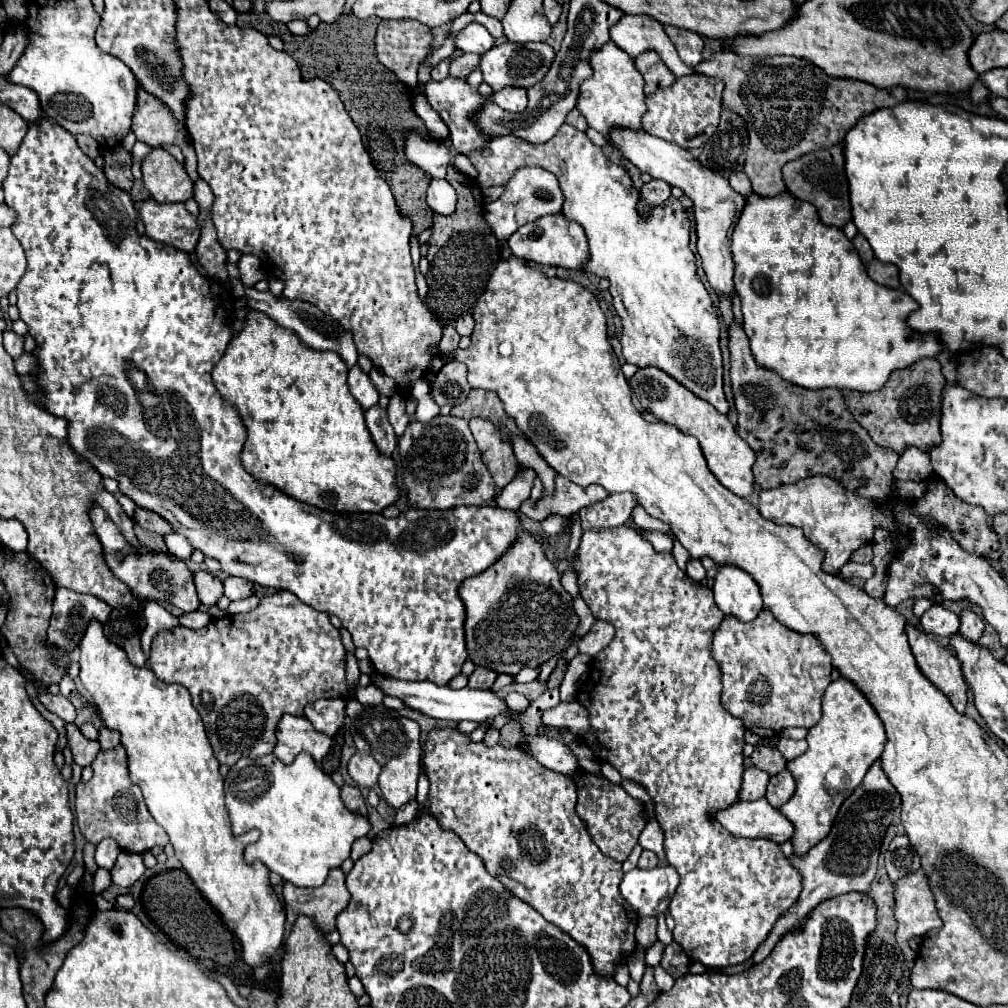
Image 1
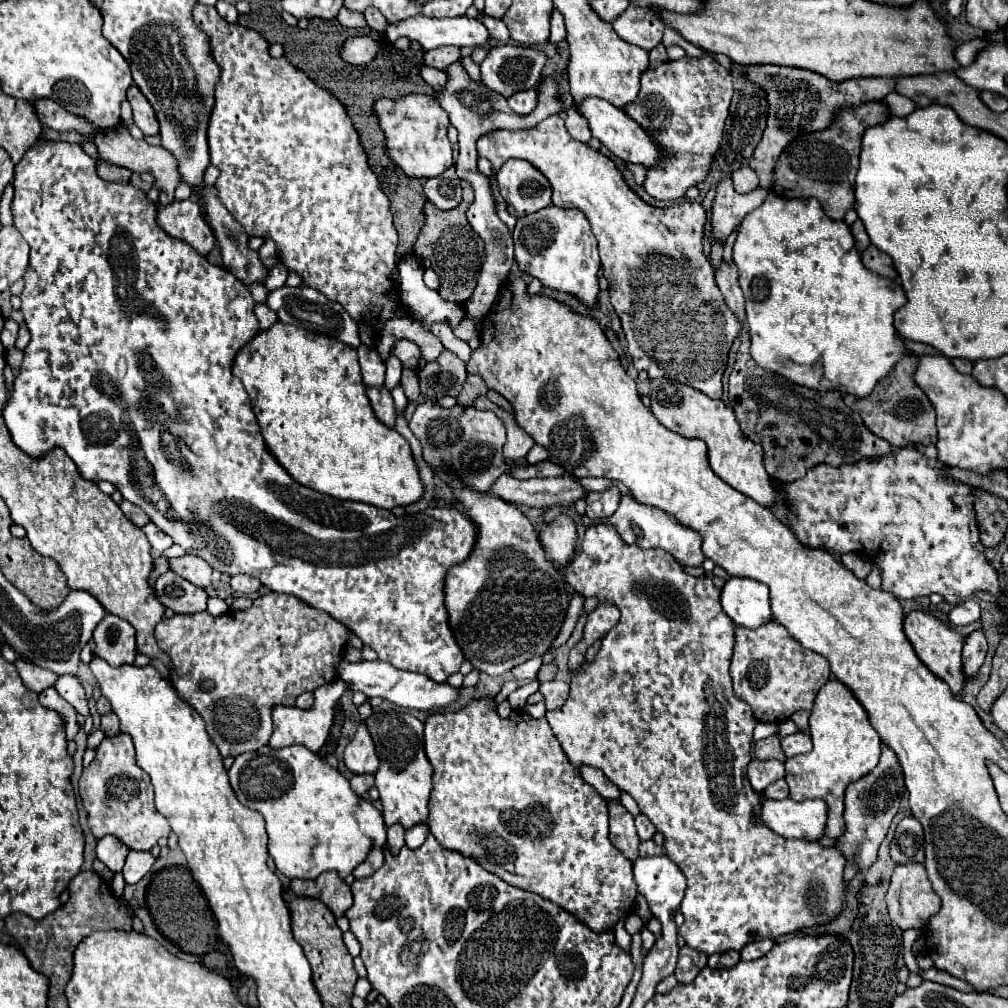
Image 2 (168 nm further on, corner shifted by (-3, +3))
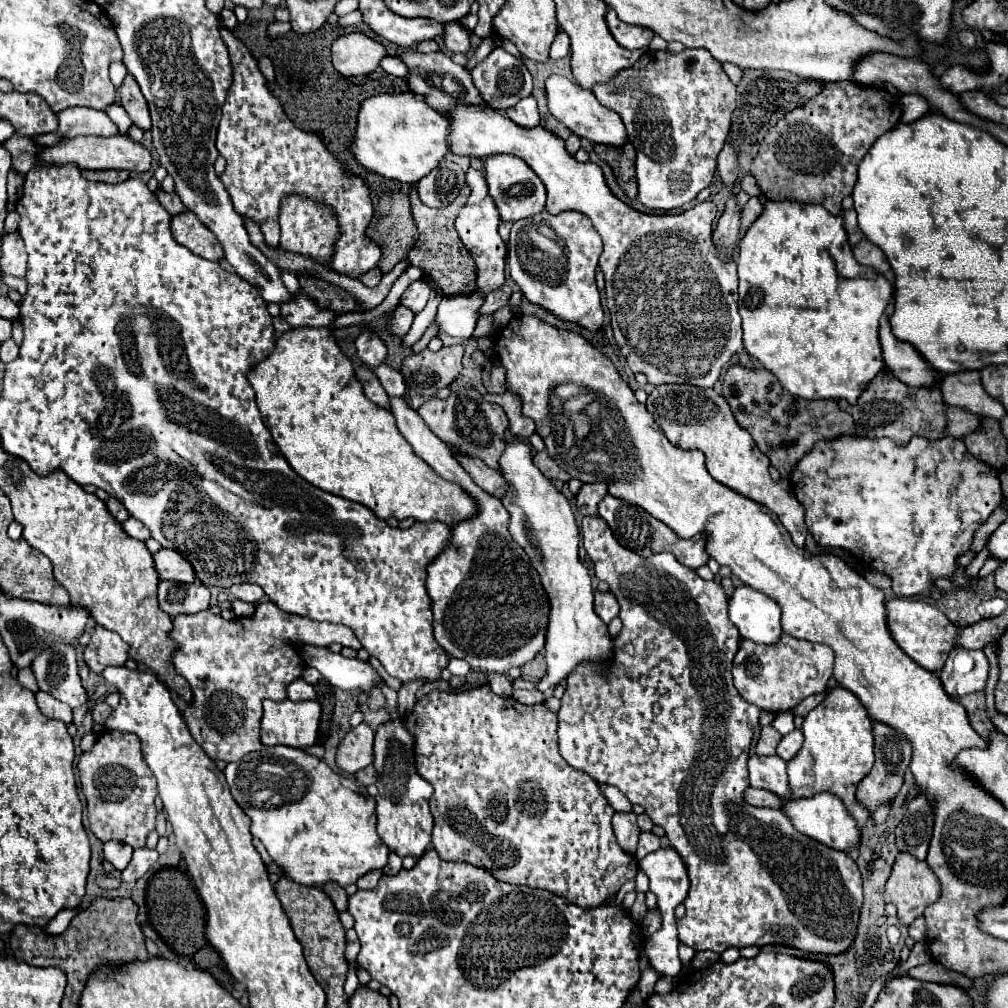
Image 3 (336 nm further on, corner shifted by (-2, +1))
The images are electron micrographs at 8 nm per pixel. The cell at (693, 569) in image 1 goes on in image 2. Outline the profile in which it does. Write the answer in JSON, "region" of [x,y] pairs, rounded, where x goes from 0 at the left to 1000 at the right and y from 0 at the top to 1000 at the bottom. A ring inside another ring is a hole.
{"region":[[[623,491],[615,493],[613,505],[609,507],[609,511],[603,517],[611,523],[615,533],[619,537],[623,537],[623,541],[633,541],[635,545],[655,543],[655,545],[663,547],[665,551],[669,551],[677,561],[696,561],[696,557],[698,557],[698,551],[694,547],[696,533],[690,527],[687,527],[687,525],[683,525],[679,521],[673,523],[673,519],[671,519],[671,525],[669,525],[667,523],[669,513],[663,513],[663,509],[659,509],[655,505],[639,503],[639,501],[631,499],[631,497],[627,497],[627,493],[623,493]]]}

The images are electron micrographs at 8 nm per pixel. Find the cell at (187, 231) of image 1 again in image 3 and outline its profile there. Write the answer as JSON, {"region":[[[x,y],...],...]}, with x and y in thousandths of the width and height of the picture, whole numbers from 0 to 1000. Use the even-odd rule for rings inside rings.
{"region":[[[182,209],[178,215],[170,215],[170,231],[176,241],[184,243],[188,249],[201,257],[217,259],[221,255],[221,247],[213,233],[201,225],[201,221],[197,221],[195,213],[189,209]]]}

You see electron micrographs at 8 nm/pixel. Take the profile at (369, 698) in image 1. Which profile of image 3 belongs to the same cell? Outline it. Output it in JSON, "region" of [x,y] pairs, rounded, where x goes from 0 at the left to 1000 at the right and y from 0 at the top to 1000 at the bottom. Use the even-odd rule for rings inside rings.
{"region":[[[364,717],[350,721],[334,741],[334,759],[340,767],[354,767],[370,757],[370,723]]]}

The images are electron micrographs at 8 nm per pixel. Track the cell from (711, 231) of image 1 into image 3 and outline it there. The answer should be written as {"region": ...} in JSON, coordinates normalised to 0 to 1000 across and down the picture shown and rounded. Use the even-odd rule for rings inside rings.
{"region":[[[547,74],[543,78],[541,88],[543,88],[543,98],[545,98],[545,110],[557,122],[561,122],[570,134],[580,136],[586,142],[602,142],[606,146],[618,146],[618,142],[624,140],[618,120],[614,118],[614,112],[606,112],[602,106],[598,106],[586,90],[572,86],[568,80],[564,80],[557,74]]]}

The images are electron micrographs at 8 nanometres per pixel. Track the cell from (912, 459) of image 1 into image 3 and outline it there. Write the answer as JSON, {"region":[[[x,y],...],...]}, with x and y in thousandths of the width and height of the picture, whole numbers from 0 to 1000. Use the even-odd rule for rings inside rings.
{"region":[[[838,434],[838,436],[828,436],[828,438],[816,438],[811,439],[805,449],[801,449],[787,473],[785,473],[785,483],[789,483],[791,479],[791,497],[797,501],[799,505],[799,519],[801,525],[807,529],[809,539],[816,541],[816,543],[830,543],[830,545],[838,545],[844,551],[852,553],[854,557],[864,557],[864,563],[878,568],[880,572],[886,574],[886,588],[892,592],[908,592],[908,590],[916,590],[918,586],[922,586],[926,582],[926,578],[934,572],[943,574],[949,566],[949,553],[955,551],[957,547],[961,547],[963,539],[965,539],[965,527],[969,527],[981,513],[981,509],[985,509],[991,499],[995,497],[995,489],[991,483],[991,475],[989,475],[989,467],[985,463],[981,463],[979,459],[967,455],[955,441],[955,438],[945,436],[945,434],[936,434],[930,436],[926,439],[922,439],[918,434],[906,434],[902,438],[902,441],[898,443],[890,443],[884,436],[860,436],[860,434]]]}

